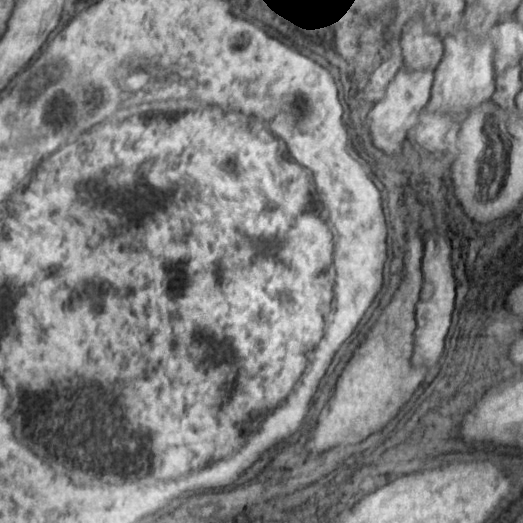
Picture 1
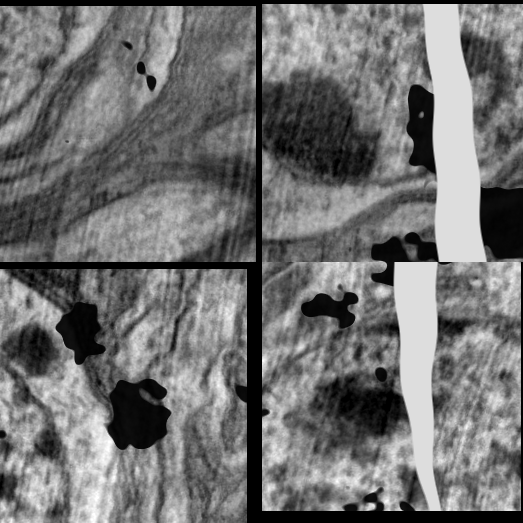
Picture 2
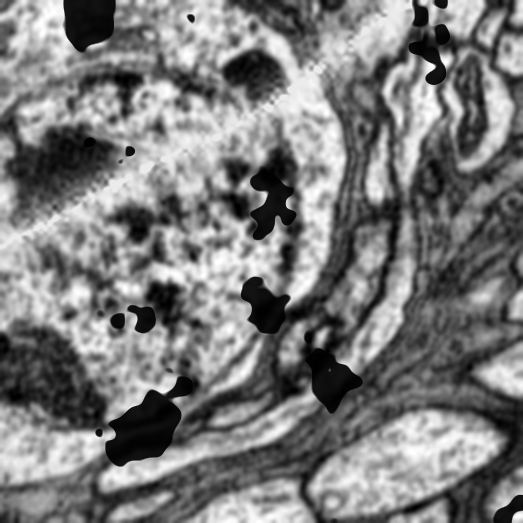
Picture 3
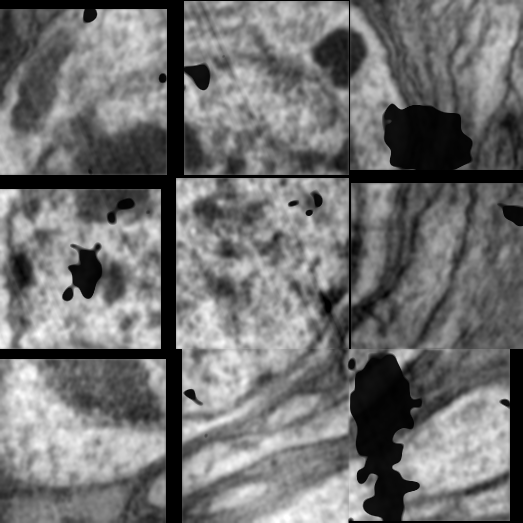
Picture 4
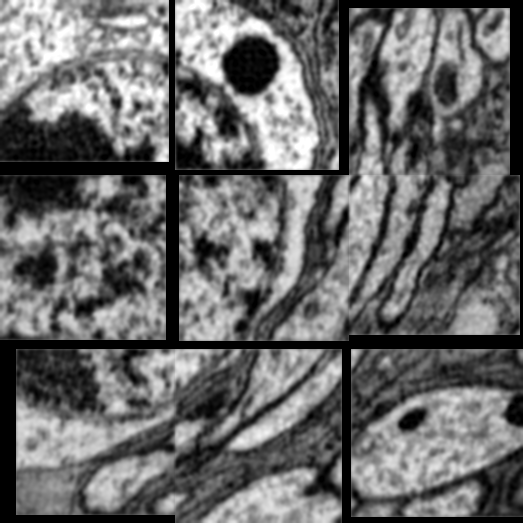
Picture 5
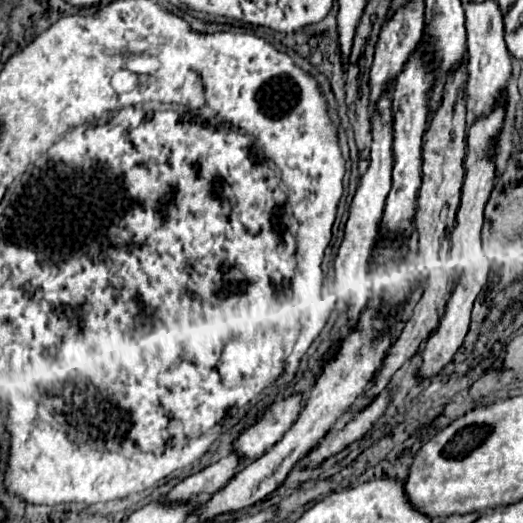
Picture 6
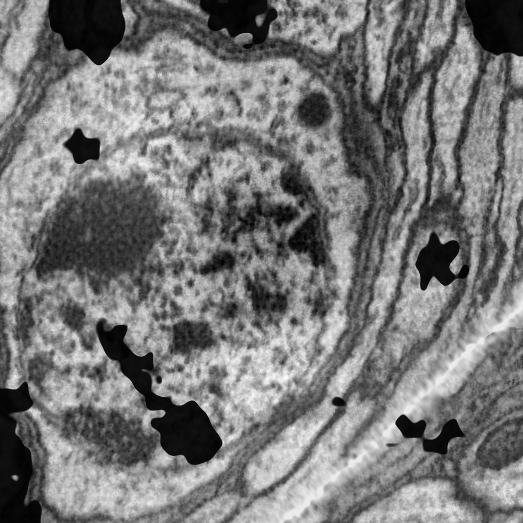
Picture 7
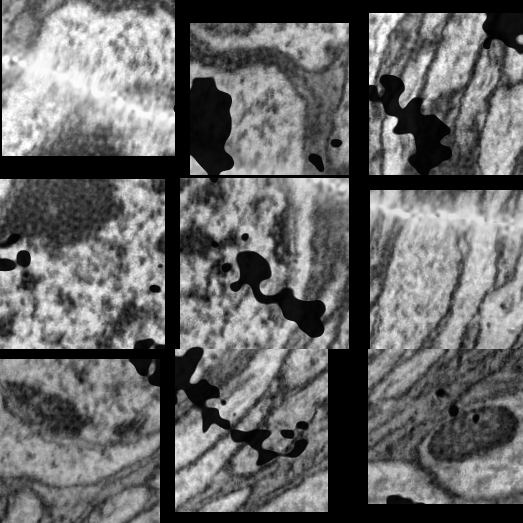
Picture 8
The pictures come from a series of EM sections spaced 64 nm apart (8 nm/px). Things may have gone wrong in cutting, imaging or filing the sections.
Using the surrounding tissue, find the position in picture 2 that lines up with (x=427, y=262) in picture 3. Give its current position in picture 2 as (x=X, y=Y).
(x=189, y=22)

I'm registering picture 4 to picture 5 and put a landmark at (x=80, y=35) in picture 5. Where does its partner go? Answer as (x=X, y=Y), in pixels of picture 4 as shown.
(x=153, y=45)

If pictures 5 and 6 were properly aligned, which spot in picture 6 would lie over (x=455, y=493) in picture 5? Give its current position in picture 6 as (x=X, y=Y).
(x=508, y=513)

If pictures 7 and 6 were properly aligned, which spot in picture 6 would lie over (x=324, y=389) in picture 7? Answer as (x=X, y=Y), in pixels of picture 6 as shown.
(x=304, y=370)

